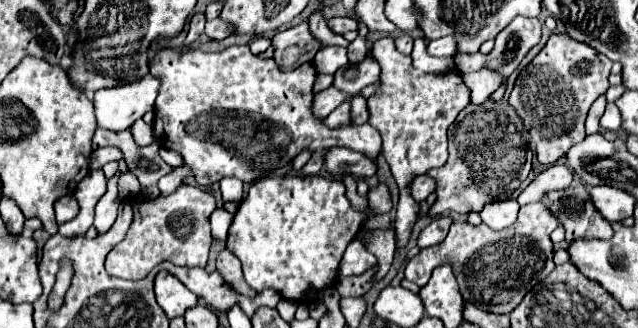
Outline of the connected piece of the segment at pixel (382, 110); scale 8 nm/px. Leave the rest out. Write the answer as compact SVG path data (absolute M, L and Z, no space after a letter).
M381 38L373 46L373 56L381 64L381 84L375 90L375 94L367 100L367 110L369 110L369 124L375 126L381 132L383 138L383 154L391 166L391 172L397 180L399 186L399 204L397 204L397 216L395 216L395 240L397 248L405 248L409 238L411 238L411 228L419 218L419 202L415 202L409 194L409 184L415 176L427 174L431 168L443 166L447 162L447 130L455 122L457 114L471 102L471 90L465 86L463 78L459 72L453 74L427 74L419 72L411 64L411 56L403 56L397 52L393 38Z

